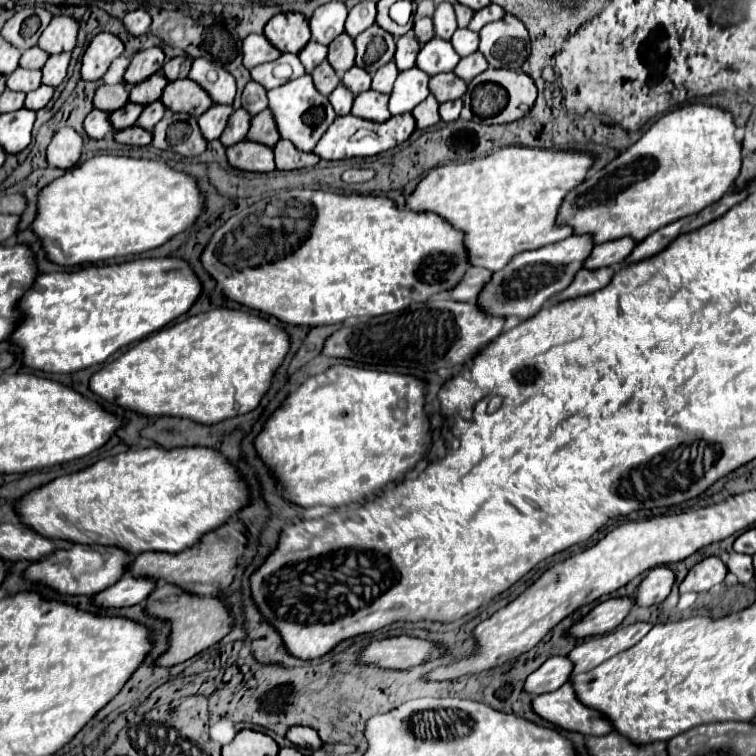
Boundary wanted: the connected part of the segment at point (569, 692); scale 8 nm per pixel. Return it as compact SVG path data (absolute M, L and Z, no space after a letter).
M565 683L561 689L553 693L535 697L531 701L531 709L541 719L565 731L581 735L597 735L597 737L611 733L611 723L601 713L581 705L569 683Z

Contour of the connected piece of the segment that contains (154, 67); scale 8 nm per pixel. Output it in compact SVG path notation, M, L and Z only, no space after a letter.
M151 47L151 49L139 51L139 53L131 59L131 63L129 63L129 67L127 67L125 75L123 75L123 83L127 83L127 85L137 85L137 83L145 81L145 79L151 77L153 73L161 71L163 59L165 59L165 55L163 55L163 51L161 51L159 47Z

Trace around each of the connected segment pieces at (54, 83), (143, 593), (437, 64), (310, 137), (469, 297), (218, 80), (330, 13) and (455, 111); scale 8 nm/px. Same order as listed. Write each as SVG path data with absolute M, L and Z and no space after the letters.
M59 53L59 55L49 57L45 67L41 69L41 73L43 73L41 83L49 85L49 87L59 87L61 81L65 79L65 75L67 75L69 59L71 59L71 53Z
M123 575L117 583L107 587L105 591L97 593L93 597L93 603L103 609L131 607L131 605L141 603L151 591L153 591L153 581L133 577L133 575Z
M433 37L431 41L427 41L421 47L415 65L421 71L425 71L427 75L437 75L437 73L443 73L443 71L453 71L457 63L459 63L459 57L453 51L451 43Z
M301 75L277 89L267 91L267 99L269 99L267 109L271 111L273 119L277 119L277 131L281 139L289 139L303 153L311 153L315 149L315 145L319 143L323 133L335 119L335 111L329 99L319 95L319 91L313 85L311 75Z
M471 267L469 271L465 271L465 279L461 279L461 283L457 283L457 287L451 289L451 299L475 303L479 291L481 291L481 283L485 283L485 279L489 279L489 275L491 275L491 271L487 271L487 269Z
M195 59L189 71L189 79L199 83L211 101L217 105L231 105L235 97L235 79L221 65L207 59Z
M329 1L317 7L309 19L313 41L321 45L329 45L337 35L343 33L345 19L347 19L347 7L341 1Z
M461 99L441 103L439 105L439 117L441 117L441 121L455 121L459 117L459 113L461 113L461 107L463 107Z

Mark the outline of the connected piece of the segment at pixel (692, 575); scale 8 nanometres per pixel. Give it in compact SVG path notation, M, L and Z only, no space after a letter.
M707 557L703 559L701 563L697 563L695 567L691 567L691 571L687 573L687 577L683 579L681 587L679 587L679 593L703 593L703 591L709 591L713 589L715 585L723 583L727 575L727 569L725 569L725 563L717 557Z

